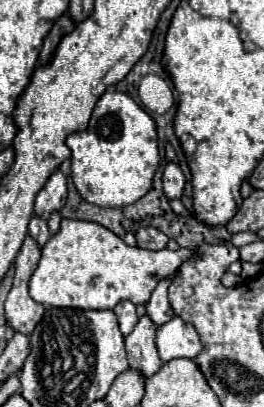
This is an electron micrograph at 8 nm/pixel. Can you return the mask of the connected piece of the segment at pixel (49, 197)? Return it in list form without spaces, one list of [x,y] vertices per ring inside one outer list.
[[[57,170],[55,174],[51,174],[51,178],[47,180],[47,184],[43,186],[43,190],[39,192],[37,200],[35,200],[35,214],[39,218],[49,220],[51,212],[59,212],[65,204],[65,194],[67,194],[67,180],[65,176]]]

